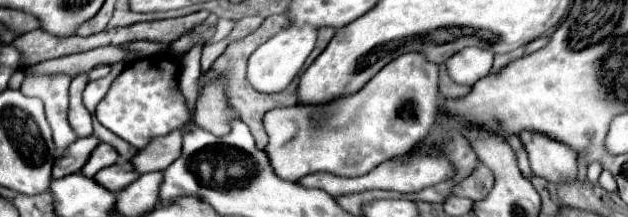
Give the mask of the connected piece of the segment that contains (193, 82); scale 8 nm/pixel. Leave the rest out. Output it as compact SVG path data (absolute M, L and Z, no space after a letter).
M201 45L193 47L189 53L183 55L183 71L179 77L179 87L187 97L187 105L193 111L195 109L195 99L197 99L197 89L199 89L199 79L201 79L201 65L199 65L199 57L201 57Z

